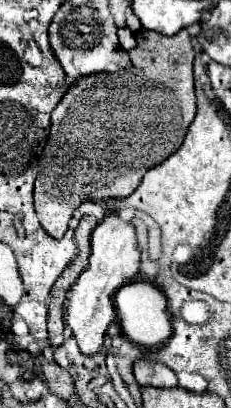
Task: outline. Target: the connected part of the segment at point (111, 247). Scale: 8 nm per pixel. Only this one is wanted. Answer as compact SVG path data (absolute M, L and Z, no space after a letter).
M115 213L105 215L103 223L99 223L91 233L89 267L79 275L75 285L69 287L65 299L67 327L77 339L83 355L95 355L103 349L103 337L107 333L107 327L115 321L115 293L119 287L135 279L135 275L139 273L139 257L141 251L135 239L135 227L127 221L121 221Z

